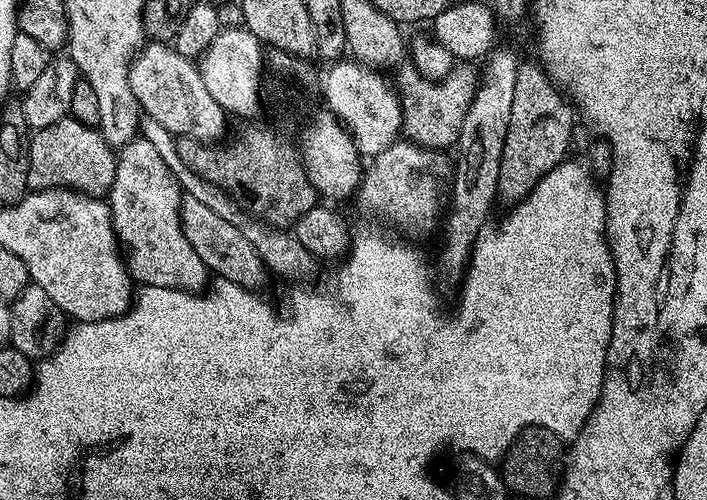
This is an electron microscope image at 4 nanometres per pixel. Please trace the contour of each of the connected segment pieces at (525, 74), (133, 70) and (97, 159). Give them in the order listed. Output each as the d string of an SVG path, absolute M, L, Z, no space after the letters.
M536 62L521 63L514 84L509 130L506 131L505 144L502 146L501 169L498 171L497 190L501 201L524 200L543 176L564 163L569 155L568 147L572 144L576 120L578 113L572 101L556 87L543 67Z
M145 43L129 63L128 81L130 82L130 90L134 90L136 101L140 104L141 113L147 119L158 122L158 126L162 126L174 138L200 140L203 144L219 141L218 138L223 134L229 117L226 115L224 107L214 100L210 90L206 90L206 82L202 82L199 67L189 57L176 51L171 43Z
M66 115L54 126L35 129L30 136L30 174L28 187L75 188L78 192L104 194L112 187L117 153L106 142L103 131Z

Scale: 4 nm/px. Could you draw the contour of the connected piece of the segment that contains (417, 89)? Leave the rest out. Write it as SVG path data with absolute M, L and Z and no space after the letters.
M415 66L407 67L400 72L400 88L398 84L400 107L404 110L403 135L422 148L451 149L457 143L467 108L475 96L477 69L475 72L472 66L456 66L449 76L443 76L440 80L427 80Z

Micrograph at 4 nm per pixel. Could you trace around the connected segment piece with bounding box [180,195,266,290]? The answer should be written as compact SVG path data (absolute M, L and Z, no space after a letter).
M185 195L180 201L180 225L190 246L194 246L198 258L202 258L209 273L242 285L244 288L254 290L261 287L264 272L266 273L264 259L250 244L246 234L242 234L242 230L238 230L238 226L230 226L230 222L226 222L226 218L220 218L203 202L198 202L198 198L189 195Z

